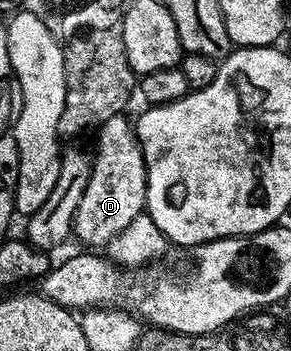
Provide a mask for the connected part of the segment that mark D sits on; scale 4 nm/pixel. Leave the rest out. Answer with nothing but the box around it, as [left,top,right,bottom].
[73,115,146,247]

